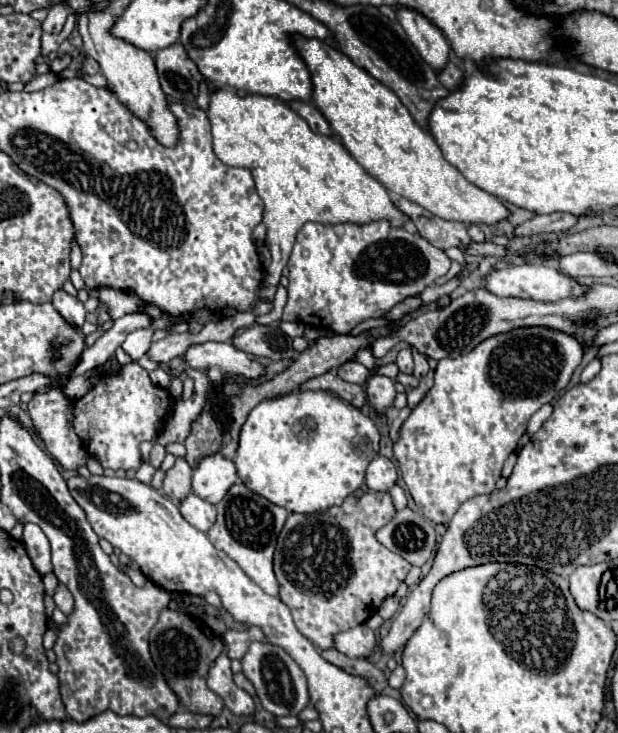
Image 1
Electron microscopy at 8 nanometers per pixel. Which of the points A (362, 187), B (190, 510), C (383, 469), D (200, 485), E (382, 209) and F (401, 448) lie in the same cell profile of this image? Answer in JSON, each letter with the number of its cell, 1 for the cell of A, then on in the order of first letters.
{"A":1,"B":2,"C":3,"D":4,"E":1,"F":5}

